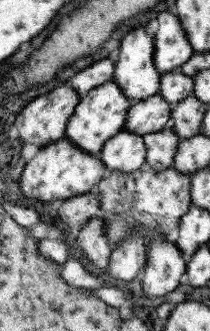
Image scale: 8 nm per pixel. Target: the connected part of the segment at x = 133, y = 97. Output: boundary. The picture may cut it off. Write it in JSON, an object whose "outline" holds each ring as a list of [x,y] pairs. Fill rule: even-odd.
{"outline":[[[147,24],[124,30],[115,60],[112,80],[131,106],[157,95],[160,75],[153,65],[153,38],[146,33]]]}

